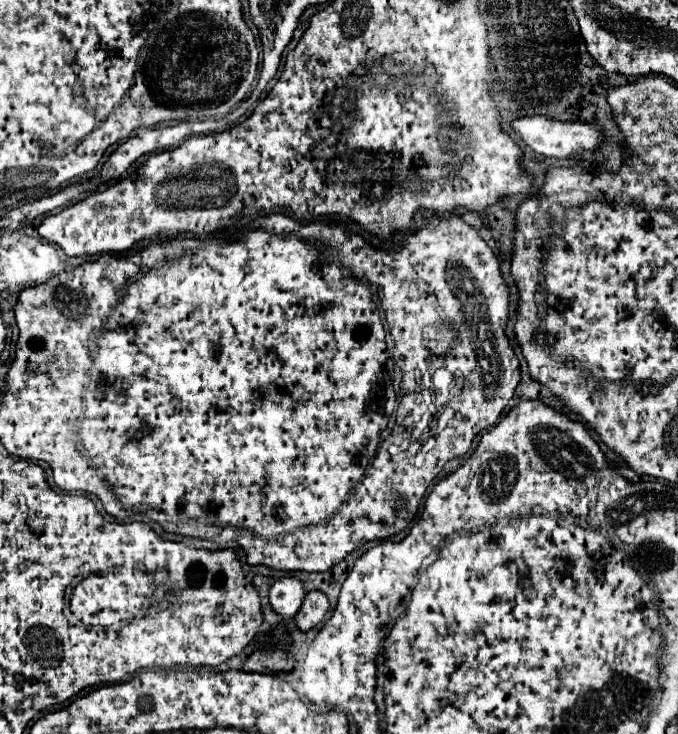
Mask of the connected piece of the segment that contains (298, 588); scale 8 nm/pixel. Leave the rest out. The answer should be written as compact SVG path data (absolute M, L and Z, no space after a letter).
M284 577L270 587L270 605L282 617L294 617L304 601L304 585L296 577Z

